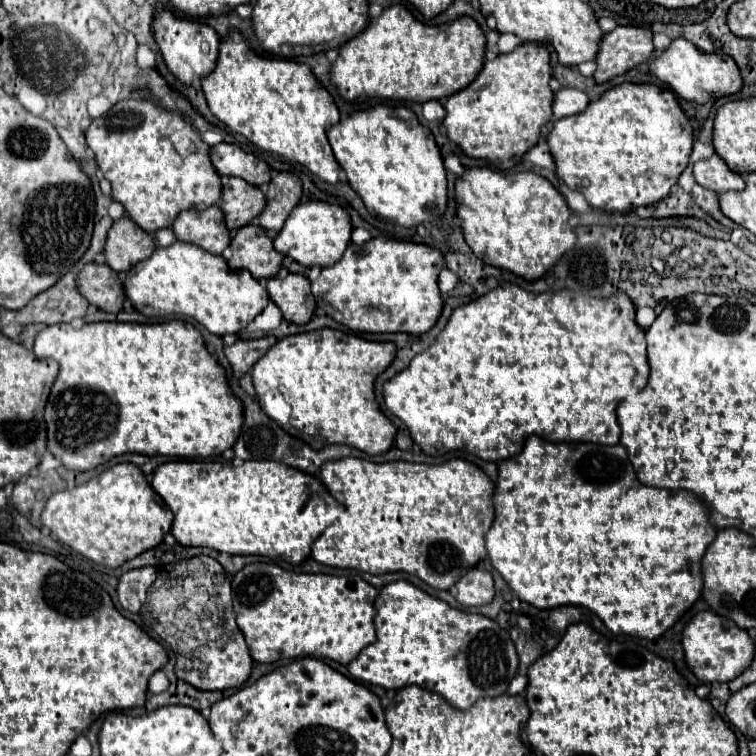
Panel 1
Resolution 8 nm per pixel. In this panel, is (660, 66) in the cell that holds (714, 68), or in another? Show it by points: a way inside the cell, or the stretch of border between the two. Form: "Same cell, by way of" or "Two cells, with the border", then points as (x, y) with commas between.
Same cell, by way of (693, 78)

